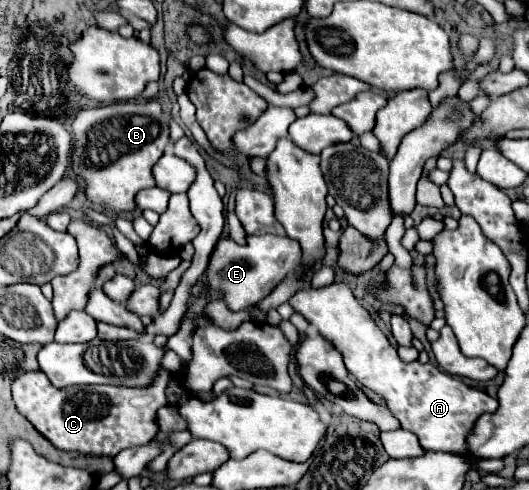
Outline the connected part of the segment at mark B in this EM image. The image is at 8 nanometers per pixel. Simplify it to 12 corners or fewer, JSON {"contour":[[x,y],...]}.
{"contour":[[156,100],[80,110],[70,172],[126,214],[168,142]]}

